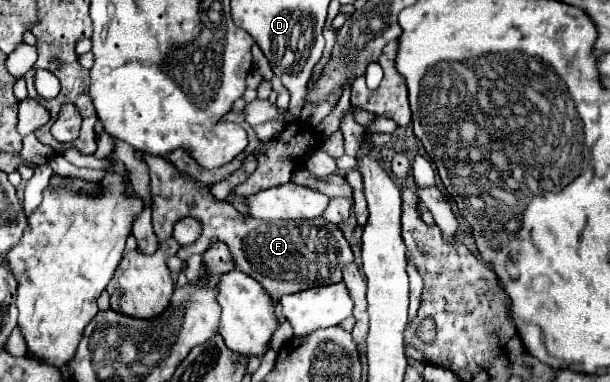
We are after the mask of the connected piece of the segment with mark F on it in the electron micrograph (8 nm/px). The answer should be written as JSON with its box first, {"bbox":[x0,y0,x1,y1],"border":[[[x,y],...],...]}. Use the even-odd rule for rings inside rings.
{"bbox":[141,155,353,301],"border":[[[141,155],[141,161],[149,167],[151,177],[151,209],[153,229],[159,241],[167,241],[179,215],[191,215],[203,223],[203,235],[223,241],[235,261],[235,269],[251,275],[261,287],[279,301],[285,293],[299,293],[317,285],[331,285],[343,281],[341,271],[353,263],[349,243],[337,225],[323,221],[323,217],[309,221],[259,221],[237,213],[237,209],[225,201],[213,199],[209,187],[195,185],[189,177],[183,177],[167,159],[155,155]]]}

